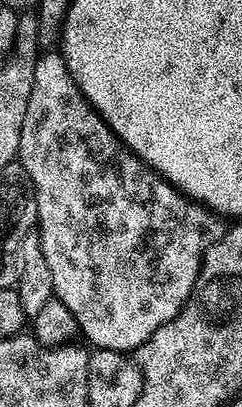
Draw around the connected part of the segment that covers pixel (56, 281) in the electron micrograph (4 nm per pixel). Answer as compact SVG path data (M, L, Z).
M54 49L39 54L36 61L32 93L28 97L28 113L24 113L24 129L20 129L20 149L17 162L24 165L34 186L36 209L38 210L36 242L42 249L41 262L48 265L48 275L52 277L53 298L68 305L68 313L72 313L72 317L76 317L79 332L84 339L86 335L87 341L85 340L85 342L87 344L94 343L90 345L123 353L137 352L138 347L144 345L144 341L148 341L148 337L152 337L152 333L156 333L156 329L160 329L160 325L168 325L168 321L172 321L172 317L176 317L182 312L182 307L188 301L188 297L196 285L196 277L202 268L202 258L205 257L206 250L217 242L224 232L223 216L211 211L203 203L187 199L163 175L152 170L145 161L127 149L112 133L109 125L102 120L98 110L84 97L84 93L80 93L72 73L68 73L68 65L64 61L64 57Z

